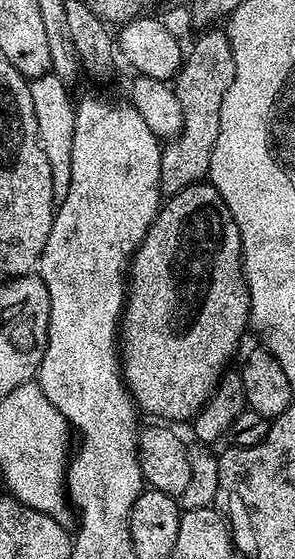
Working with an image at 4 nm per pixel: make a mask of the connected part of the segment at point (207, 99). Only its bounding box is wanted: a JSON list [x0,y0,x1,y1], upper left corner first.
[160,27,235,194]

